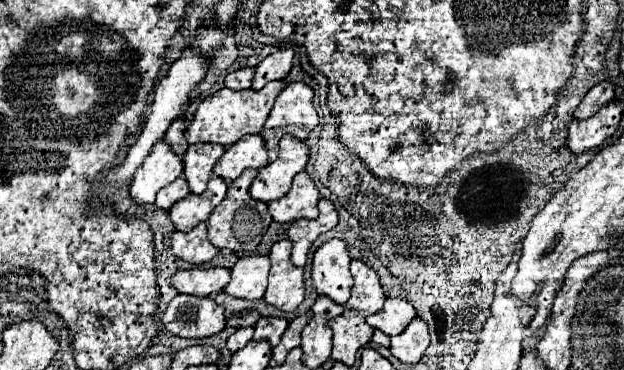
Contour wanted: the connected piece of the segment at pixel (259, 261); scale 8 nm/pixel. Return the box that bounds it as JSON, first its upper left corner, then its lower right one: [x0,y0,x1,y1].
[223,256,269,300]

